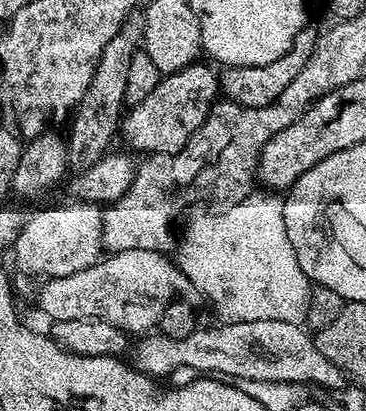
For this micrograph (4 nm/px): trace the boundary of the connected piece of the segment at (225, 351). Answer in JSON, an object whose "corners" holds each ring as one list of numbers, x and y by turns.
{"corners":[[250,320,227,322,209,330,198,328,182,340,167,338,159,332,141,337,131,361,136,369,149,376,171,376,178,368,190,368,204,376,223,376,228,380,245,378,251,384,268,382,313,382,328,390,346,386,344,373,316,346,313,335,303,325,282,323,280,320]]}

